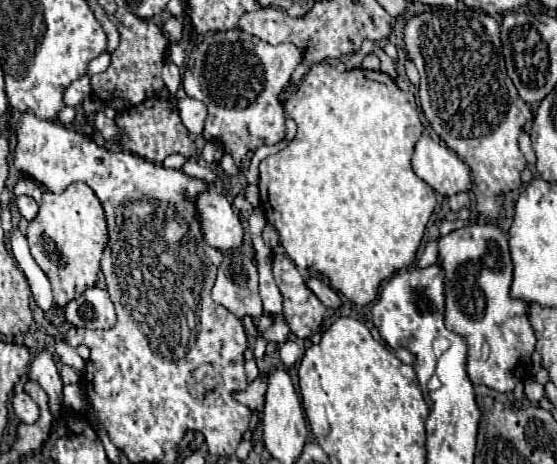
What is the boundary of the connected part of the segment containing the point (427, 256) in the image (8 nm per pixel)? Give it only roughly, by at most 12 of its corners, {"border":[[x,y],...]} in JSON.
{"border":[[437,241],[427,243],[417,267],[429,267],[437,263]]}

